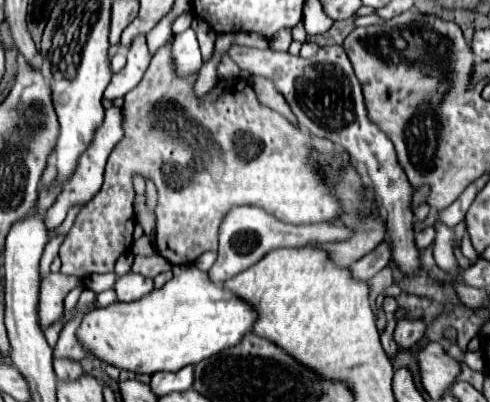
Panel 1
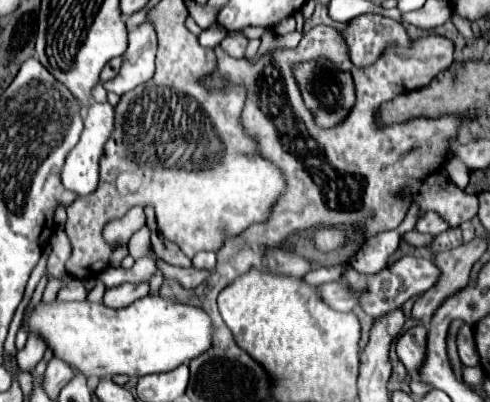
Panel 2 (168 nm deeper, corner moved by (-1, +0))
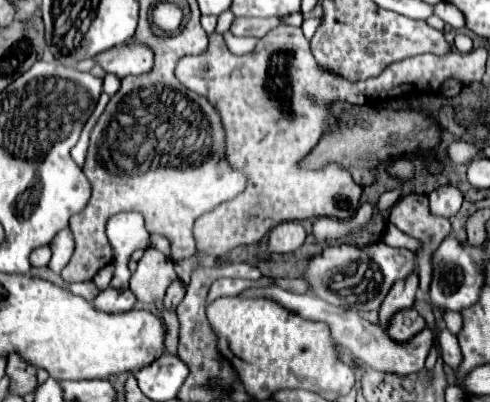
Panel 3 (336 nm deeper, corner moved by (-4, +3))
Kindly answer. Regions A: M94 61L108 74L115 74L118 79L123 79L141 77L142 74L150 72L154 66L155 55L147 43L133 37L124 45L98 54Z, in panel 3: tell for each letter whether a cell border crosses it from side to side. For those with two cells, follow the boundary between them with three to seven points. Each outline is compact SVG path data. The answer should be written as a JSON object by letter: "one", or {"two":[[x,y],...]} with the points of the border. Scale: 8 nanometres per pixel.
{"A":"one"}

